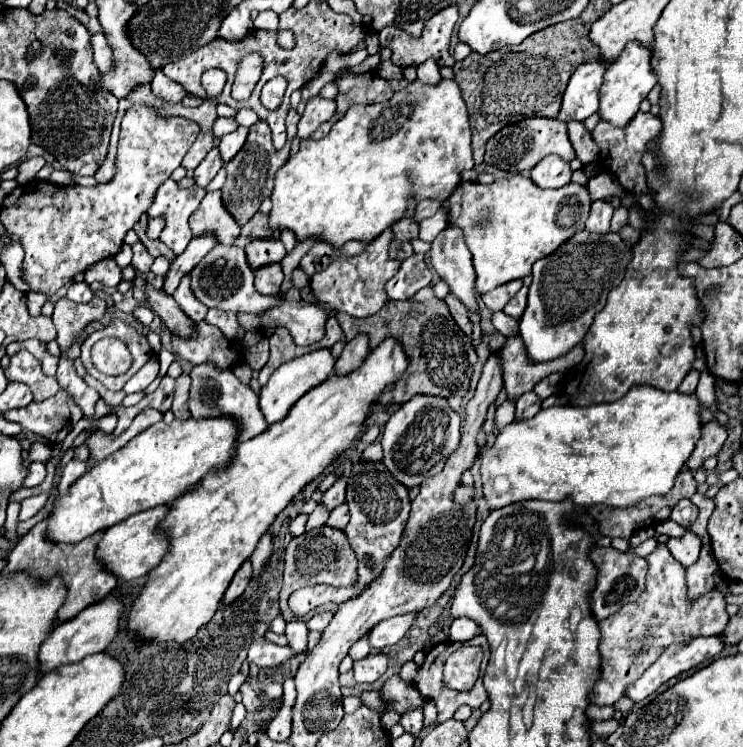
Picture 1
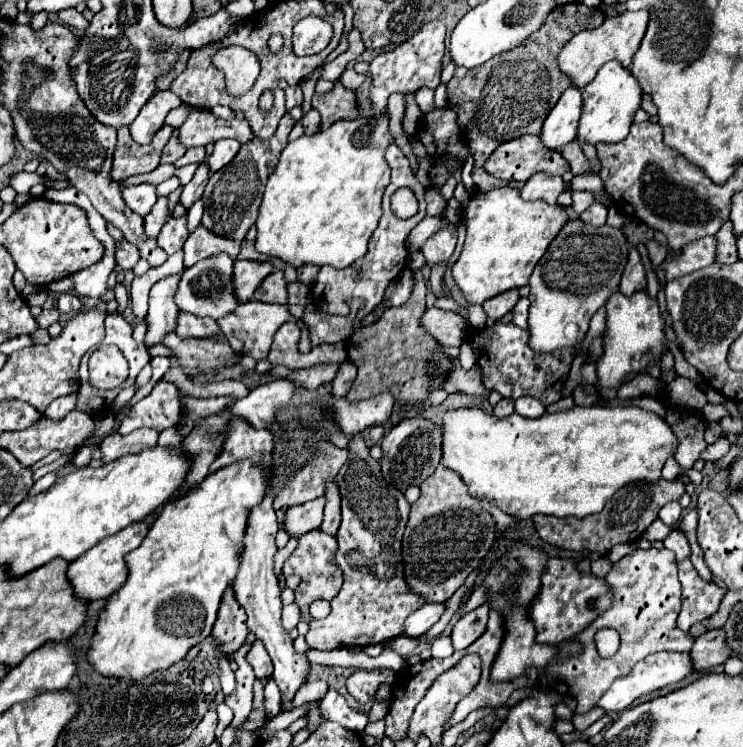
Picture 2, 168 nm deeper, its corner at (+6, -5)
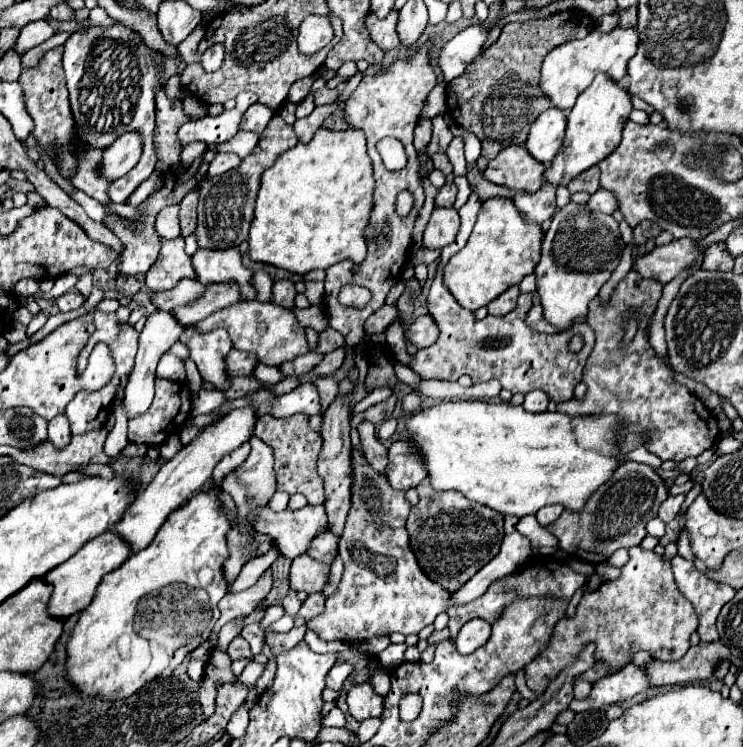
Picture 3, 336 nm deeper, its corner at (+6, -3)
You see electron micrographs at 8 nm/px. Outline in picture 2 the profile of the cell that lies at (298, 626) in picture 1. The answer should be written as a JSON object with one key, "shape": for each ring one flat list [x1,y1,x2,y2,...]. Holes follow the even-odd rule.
{"shape":[[295,603,285,605,283,607,283,627,285,627,285,631,295,629,297,623,299,623,299,607]]}

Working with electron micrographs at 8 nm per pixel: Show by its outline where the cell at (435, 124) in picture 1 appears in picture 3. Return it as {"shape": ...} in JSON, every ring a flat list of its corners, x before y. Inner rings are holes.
{"shape":[[319,129,307,145,297,143,263,173,255,203,255,217,249,229,249,259,297,275,307,275,313,269,327,269,343,259,361,263,367,253,363,231,373,207,373,189,375,179,365,147,365,135,359,129]]}

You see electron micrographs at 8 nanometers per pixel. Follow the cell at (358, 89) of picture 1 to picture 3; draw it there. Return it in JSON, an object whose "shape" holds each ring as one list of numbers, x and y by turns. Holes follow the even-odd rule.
{"shape":[[319,89,315,93,315,105,327,105,327,103,333,103,337,99,337,89]]}

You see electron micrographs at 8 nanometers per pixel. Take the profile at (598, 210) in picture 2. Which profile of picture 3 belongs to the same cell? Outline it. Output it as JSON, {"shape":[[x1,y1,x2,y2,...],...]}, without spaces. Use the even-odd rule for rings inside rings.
{"shape":[[603,187,591,195,587,205,591,207,591,211,599,211,599,213,613,213,615,209,619,209,617,197,613,197,613,191,607,191]]}

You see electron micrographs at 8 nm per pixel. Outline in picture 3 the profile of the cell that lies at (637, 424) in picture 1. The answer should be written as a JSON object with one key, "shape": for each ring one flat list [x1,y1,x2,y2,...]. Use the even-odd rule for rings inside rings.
{"shape":[[443,401,439,405,421,409,407,417,407,433,415,451,421,455,431,487,437,491,455,489,467,499,487,505,501,515,525,517,537,513,545,505,563,503,565,509,583,509,587,497,601,487,617,469,621,461,613,457,619,451,615,443,617,433,615,415,569,417,565,413,527,413,523,407,511,403,485,401]]}

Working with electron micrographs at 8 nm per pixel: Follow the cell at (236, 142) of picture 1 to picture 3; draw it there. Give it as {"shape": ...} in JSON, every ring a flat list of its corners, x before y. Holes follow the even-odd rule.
{"shape":[[217,153,215,159,209,165,209,175,223,175,225,171,235,169,241,163,241,159,235,153]]}

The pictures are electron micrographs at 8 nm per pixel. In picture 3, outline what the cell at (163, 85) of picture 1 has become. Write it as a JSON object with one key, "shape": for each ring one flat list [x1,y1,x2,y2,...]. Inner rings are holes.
{"shape":[[125,133,121,139,117,139,111,147,103,151,99,169,101,177,115,181,123,175,127,175,141,157,141,135,137,133]]}

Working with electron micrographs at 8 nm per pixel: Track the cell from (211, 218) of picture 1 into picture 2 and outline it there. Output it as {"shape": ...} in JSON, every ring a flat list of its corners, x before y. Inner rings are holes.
{"shape":[[197,225,195,231,187,237,183,251,185,251,185,267,191,267,197,261,221,251,229,253,235,259,239,253,239,241,217,237,215,233,209,233,209,229,205,229,203,225]]}

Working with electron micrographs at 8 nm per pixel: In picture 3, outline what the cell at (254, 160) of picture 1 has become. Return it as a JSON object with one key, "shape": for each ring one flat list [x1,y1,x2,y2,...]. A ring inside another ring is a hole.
{"shape":[[273,115,257,147,241,161,241,165,221,177,205,177,197,183,199,207,197,207,197,245,201,249,229,249,243,243,249,235,249,225,253,219,255,197,259,191,259,179,265,169,269,169,275,159,287,149,297,145,297,137,291,125,287,125,279,115]]}

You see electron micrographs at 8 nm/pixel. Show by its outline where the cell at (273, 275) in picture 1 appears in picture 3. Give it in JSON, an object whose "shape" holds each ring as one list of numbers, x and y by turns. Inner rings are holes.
{"shape":[[283,279,283,281,277,281,275,287,273,287,273,299,277,305,281,307,287,307,287,309,293,309,295,307,295,295,297,295,297,289,291,281]]}

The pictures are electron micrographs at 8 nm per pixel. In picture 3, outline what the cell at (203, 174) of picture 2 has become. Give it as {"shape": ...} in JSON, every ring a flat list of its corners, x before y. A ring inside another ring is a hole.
{"shape":[[193,189,185,199,179,203,179,223,181,223,181,237,187,237,197,227,197,189]]}

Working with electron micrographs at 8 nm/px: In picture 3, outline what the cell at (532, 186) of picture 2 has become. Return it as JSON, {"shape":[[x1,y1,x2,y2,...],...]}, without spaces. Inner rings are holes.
{"shape":[[543,185,537,193,517,193,513,203,527,223,541,225,555,213,555,189,551,185]]}

